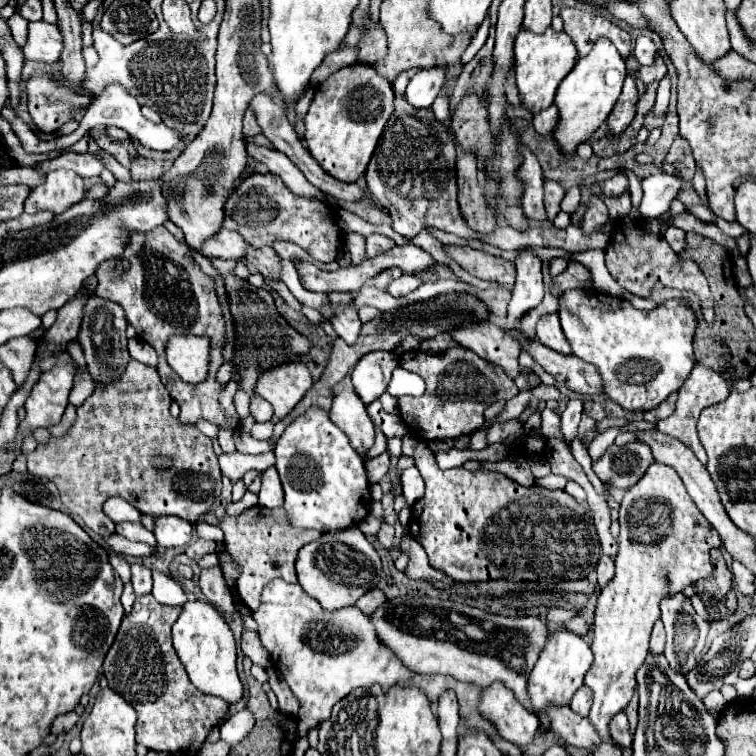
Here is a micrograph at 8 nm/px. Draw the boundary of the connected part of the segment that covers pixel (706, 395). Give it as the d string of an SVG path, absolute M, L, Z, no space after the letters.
M696 362L694 368L692 368L692 372L690 372L690 376L686 378L686 382L682 384L682 388L678 390L678 402L676 402L674 414L668 416L668 418L664 418L664 420L660 420L660 422L656 424L656 428L658 428L660 432L664 432L664 434L668 434L668 436L672 436L672 438L678 438L680 442L684 442L684 444L696 454L696 458L698 458L702 464L706 464L708 458L706 458L706 450L704 450L704 446L702 446L702 442L700 442L700 438L698 438L696 422L698 422L700 412L702 412L706 406L718 404L718 402L726 400L728 396L730 396L728 382L726 382L718 372L714 372L712 368L708 368L708 366Z

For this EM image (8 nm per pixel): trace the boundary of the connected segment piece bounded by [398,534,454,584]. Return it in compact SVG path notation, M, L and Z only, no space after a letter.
M402 536L400 538L400 550L404 552L404 554L408 554L408 566L406 566L406 570L404 570L404 574L408 576L408 578L412 578L412 580L424 580L424 578L438 578L438 580L444 580L444 582L448 582L448 584L454 584L452 580L448 580L444 574L440 574L440 572L434 572L434 568L430 568L430 564L428 564L428 560L426 560L426 552L424 552L424 548L416 542L416 540L412 540L410 536Z

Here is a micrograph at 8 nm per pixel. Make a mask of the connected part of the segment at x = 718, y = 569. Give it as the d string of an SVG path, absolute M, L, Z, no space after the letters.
M712 548L710 558L714 566L712 576L708 576L706 580L698 580L694 586L710 614L708 622L716 622L724 620L728 614L734 614L738 600L732 586L732 574L722 558L722 552L718 548Z

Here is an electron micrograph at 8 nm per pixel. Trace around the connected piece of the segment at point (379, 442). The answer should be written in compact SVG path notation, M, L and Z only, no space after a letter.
M378 428L378 430L376 430L376 442L374 442L374 446L370 448L370 452L368 452L368 458L380 456L382 452L386 452L386 436L384 436L384 434L382 434L382 430Z

